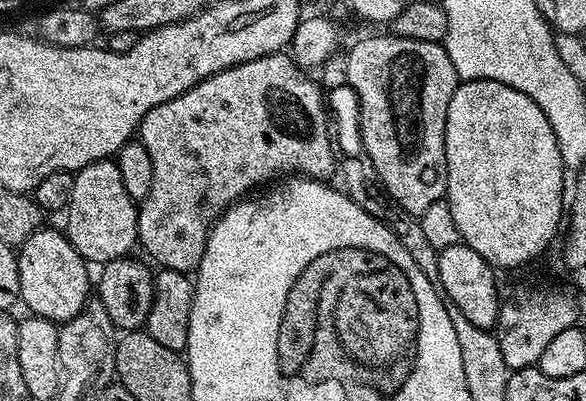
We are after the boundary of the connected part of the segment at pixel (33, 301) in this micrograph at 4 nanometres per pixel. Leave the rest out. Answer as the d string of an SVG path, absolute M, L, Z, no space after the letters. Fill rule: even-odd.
M48 225L41 226L39 231L35 231L25 243L20 244L16 257L18 265L18 277L20 278L20 303L28 306L31 314L51 319L53 323L59 325L68 319L72 319L90 302L90 283L88 287L89 264L76 252L74 245L70 245L67 234L63 230L55 231Z

